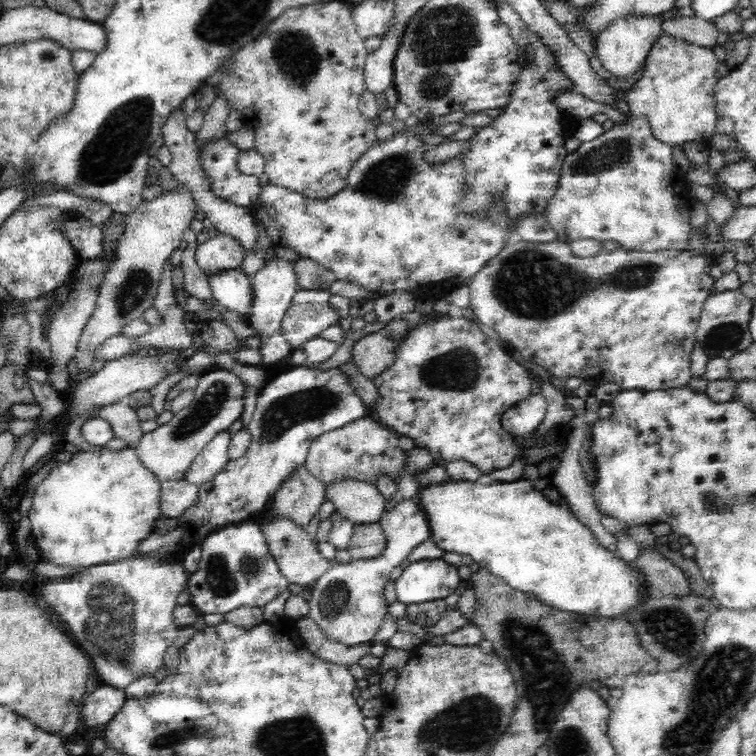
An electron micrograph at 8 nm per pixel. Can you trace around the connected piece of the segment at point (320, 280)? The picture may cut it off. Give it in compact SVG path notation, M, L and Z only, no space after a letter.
M293 255L293 257L299 289L328 291L331 284L337 280L331 270L319 266L317 262L299 255Z

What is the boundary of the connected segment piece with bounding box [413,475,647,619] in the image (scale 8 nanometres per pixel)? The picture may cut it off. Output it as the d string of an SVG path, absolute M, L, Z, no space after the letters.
M524 475L511 482L445 480L435 485L428 483L419 488L413 500L426 516L429 534L444 552L469 554L476 564L503 578L512 588L533 594L544 604L558 610L617 618L635 603L639 584L647 586L638 567L628 565L604 548L592 530L582 524L569 508L553 504L541 490L536 490L532 479Z

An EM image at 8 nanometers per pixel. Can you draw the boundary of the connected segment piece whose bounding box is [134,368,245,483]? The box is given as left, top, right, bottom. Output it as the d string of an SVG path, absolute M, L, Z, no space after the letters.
M223 368L209 369L199 377L192 402L173 414L171 421L160 424L159 428L144 434L137 442L134 449L141 463L153 471L160 483L183 480L183 472L194 462L197 454L241 417L244 410L244 389L245 384L236 374Z

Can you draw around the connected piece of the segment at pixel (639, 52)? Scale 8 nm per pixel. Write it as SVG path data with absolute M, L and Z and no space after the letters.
M620 15L602 28L595 38L595 54L612 78L628 78L642 68L654 42L662 35L661 15Z

